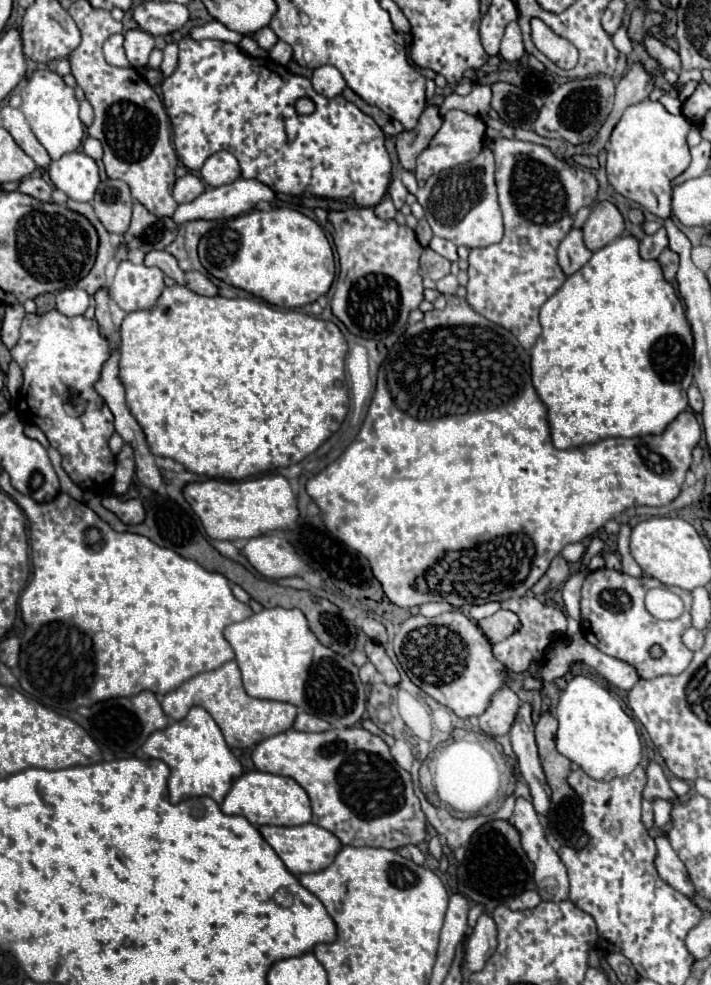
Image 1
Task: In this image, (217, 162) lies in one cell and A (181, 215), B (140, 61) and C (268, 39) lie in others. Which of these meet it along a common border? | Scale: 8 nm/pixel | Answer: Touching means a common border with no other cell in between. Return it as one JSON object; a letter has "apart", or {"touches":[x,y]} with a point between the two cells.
{"A":{"touches":[224,184]},"B":"apart","C":"apart"}

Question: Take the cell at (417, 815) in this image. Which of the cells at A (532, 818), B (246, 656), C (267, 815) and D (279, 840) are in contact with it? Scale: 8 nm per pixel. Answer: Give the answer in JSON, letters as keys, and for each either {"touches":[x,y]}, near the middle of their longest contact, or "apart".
{"A":"apart","B":{"touches":[346,726]},"C":{"touches":[296,783]},"D":{"touches":[328,831]}}

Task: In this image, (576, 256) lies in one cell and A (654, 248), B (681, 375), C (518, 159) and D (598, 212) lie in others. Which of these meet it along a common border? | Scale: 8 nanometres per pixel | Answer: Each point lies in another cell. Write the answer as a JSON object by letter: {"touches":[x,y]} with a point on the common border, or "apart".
{"A":"apart","B":{"touches":[582,266]},"C":{"touches":[556,254]},"D":{"touches":[584,242]}}

